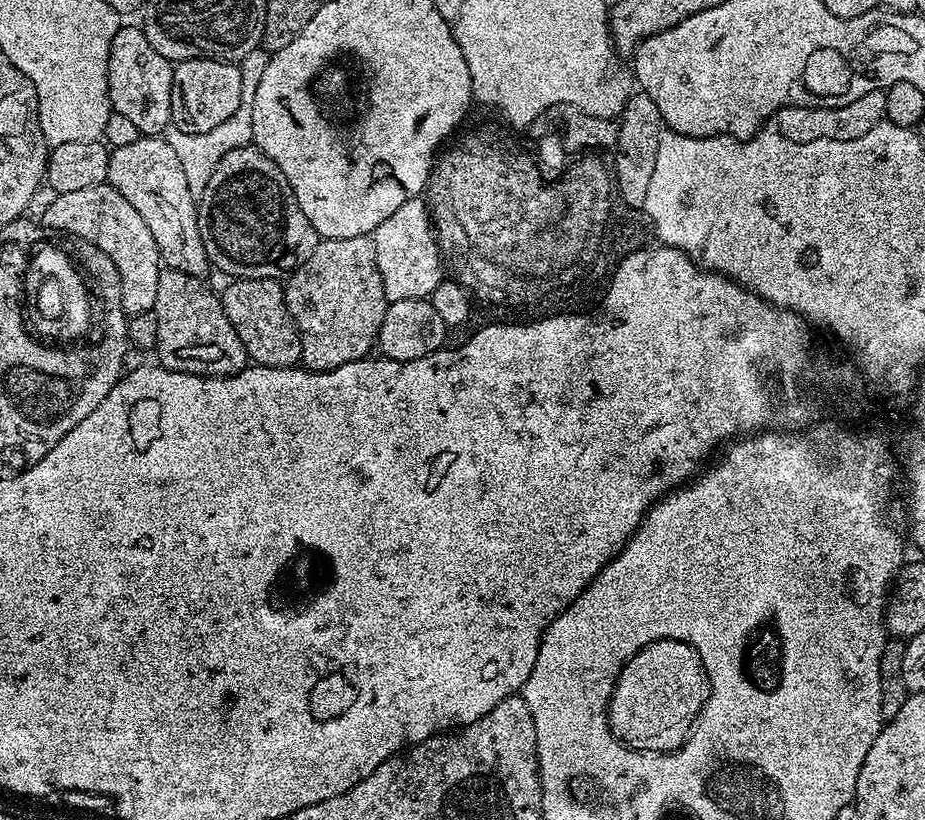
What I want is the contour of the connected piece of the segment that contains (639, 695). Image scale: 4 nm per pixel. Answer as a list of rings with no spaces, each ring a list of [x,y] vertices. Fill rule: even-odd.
[[[654,634],[646,638],[640,652],[626,657],[620,677],[606,690],[603,725],[618,745],[650,746],[656,744],[656,738],[666,726],[680,722],[694,712],[696,706],[702,706],[702,702],[710,705],[717,690],[700,647],[676,635]]]

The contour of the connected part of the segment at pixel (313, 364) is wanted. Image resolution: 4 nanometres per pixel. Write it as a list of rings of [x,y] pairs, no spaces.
[[[368,236],[358,238],[321,239],[320,245],[287,277],[284,284],[286,306],[296,323],[300,335],[303,367],[310,372],[329,372],[346,362],[363,360],[380,339],[382,318],[386,318],[389,303],[382,290],[382,274],[378,274],[378,262],[374,258],[374,246]]]

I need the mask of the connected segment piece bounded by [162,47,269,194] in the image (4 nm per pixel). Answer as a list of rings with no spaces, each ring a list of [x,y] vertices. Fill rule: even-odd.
[[[263,47],[256,48],[246,57],[241,58],[240,73],[242,74],[242,98],[238,110],[222,126],[214,126],[214,130],[206,130],[206,134],[186,134],[174,126],[164,129],[162,139],[166,141],[178,154],[178,162],[182,162],[182,170],[186,174],[186,186],[194,194],[202,193],[206,190],[206,182],[210,182],[210,174],[214,174],[214,168],[230,150],[235,148],[246,148],[253,143],[252,139],[252,111],[254,110],[254,90],[258,90],[258,82],[262,78],[262,70],[266,70],[269,53]]]

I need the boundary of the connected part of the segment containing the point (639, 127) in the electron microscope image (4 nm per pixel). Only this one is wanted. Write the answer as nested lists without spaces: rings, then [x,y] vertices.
[[[644,92],[629,95],[618,116],[620,129],[616,139],[614,175],[622,198],[629,204],[640,204],[650,190],[650,177],[654,175],[654,161],[658,159],[658,142],[666,131],[666,125],[654,98]]]

